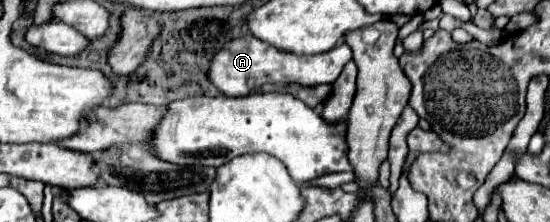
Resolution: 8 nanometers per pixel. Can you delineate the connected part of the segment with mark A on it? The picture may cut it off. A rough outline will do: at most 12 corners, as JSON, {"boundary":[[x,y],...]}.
{"boundary":[[256,36],[236,38],[210,66],[226,96],[262,84],[332,84],[352,60],[328,54],[292,54]]}

